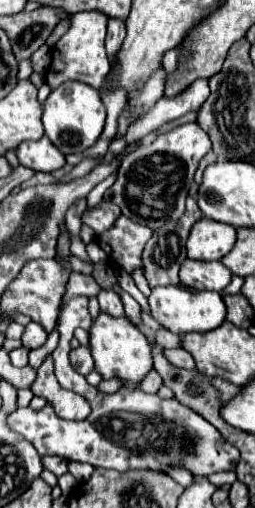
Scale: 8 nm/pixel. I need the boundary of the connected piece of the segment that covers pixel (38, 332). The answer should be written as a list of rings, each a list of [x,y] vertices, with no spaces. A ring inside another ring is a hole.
[[[28,323],[24,327],[24,335],[22,335],[22,347],[26,349],[36,349],[42,347],[46,341],[46,331],[42,331],[42,327],[38,323]]]

